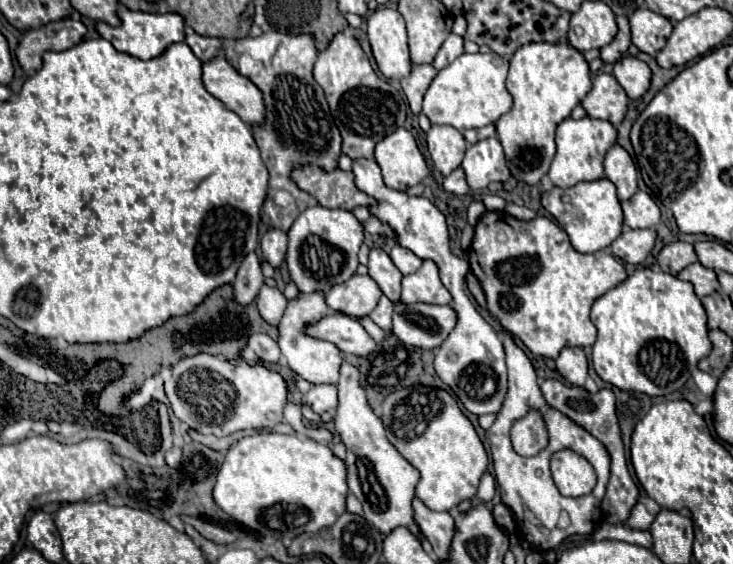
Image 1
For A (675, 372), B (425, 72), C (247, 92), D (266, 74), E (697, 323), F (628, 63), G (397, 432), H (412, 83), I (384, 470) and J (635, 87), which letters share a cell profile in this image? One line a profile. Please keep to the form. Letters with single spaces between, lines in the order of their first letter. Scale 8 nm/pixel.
A E
B H
C
D
F J
G
I

